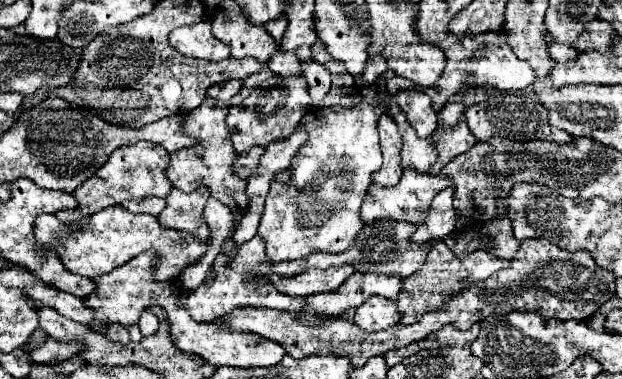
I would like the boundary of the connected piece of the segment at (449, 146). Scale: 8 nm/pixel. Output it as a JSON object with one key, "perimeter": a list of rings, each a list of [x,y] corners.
{"perimeter":[[[459,120],[453,128],[441,128],[441,130],[437,130],[433,134],[433,142],[437,142],[435,148],[439,152],[439,158],[429,168],[429,174],[437,174],[439,170],[435,170],[435,168],[443,168],[455,156],[467,152],[475,144],[475,136],[471,134],[467,122]]]}

